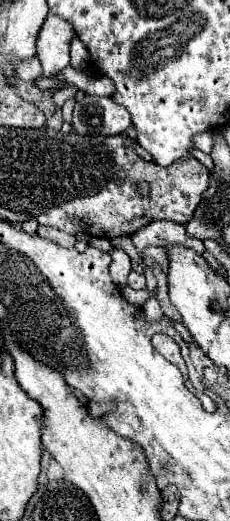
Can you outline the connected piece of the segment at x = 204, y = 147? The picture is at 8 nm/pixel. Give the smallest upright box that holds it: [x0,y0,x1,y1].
[192,131,212,153]

